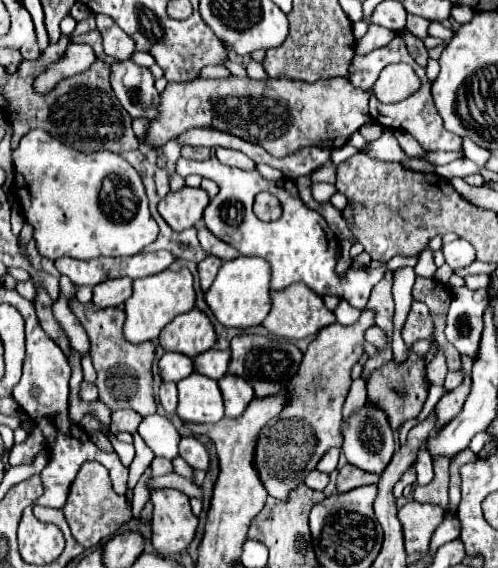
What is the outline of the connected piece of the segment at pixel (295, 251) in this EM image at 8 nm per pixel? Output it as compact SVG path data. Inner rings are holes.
M185 157L177 159L175 165L177 173L183 178L195 174L201 177L209 177L219 185L219 193L211 203L207 205L203 213L203 221L207 229L221 241L233 245L241 255L245 257L263 257L271 265L271 289L279 291L293 283L305 283L309 289L313 289L317 295L341 295L345 297L353 307L365 309L369 301L369 293L375 287L375 283L383 277L387 271L383 265L377 269L349 269L344 278L335 275L335 255L337 255L337 237L315 209L309 209L295 187L291 179L283 181L269 181L259 171L243 171L237 167L229 167L219 163L217 157L211 157L207 161L191 161ZM259 191L269 191L277 195L283 207L283 215L277 221L261 223L261 219L253 213L253 199Z

